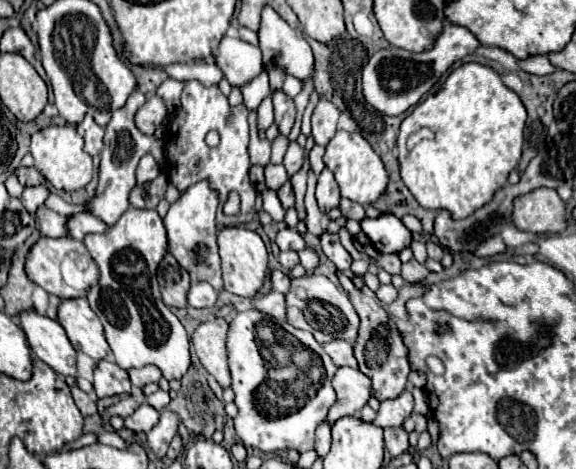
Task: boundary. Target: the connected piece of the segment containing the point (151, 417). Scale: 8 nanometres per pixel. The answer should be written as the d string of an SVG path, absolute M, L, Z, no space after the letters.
M142 403L130 417L124 419L124 425L134 433L148 433L158 423L158 419L160 419L160 413L148 403Z

